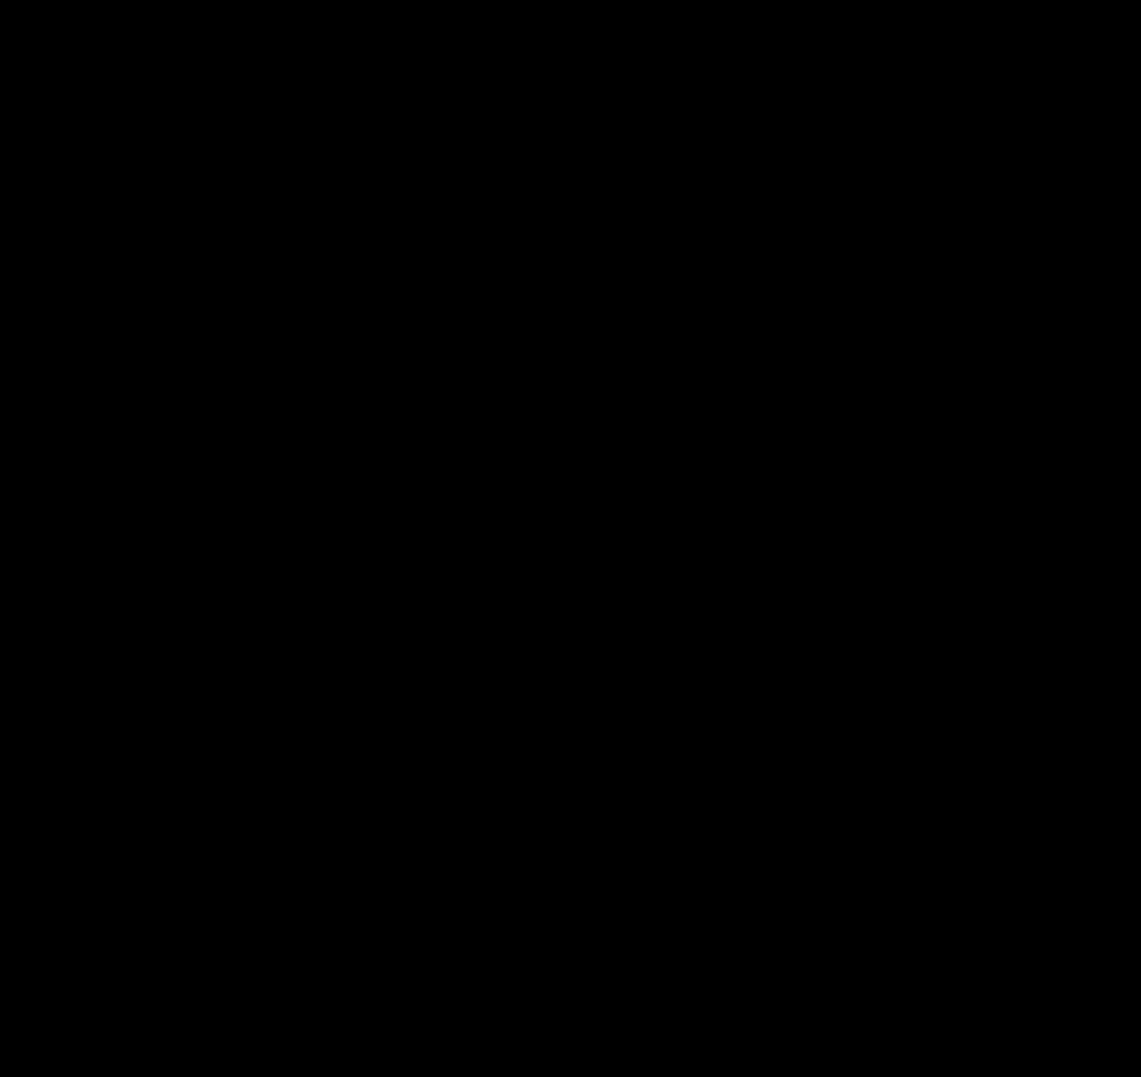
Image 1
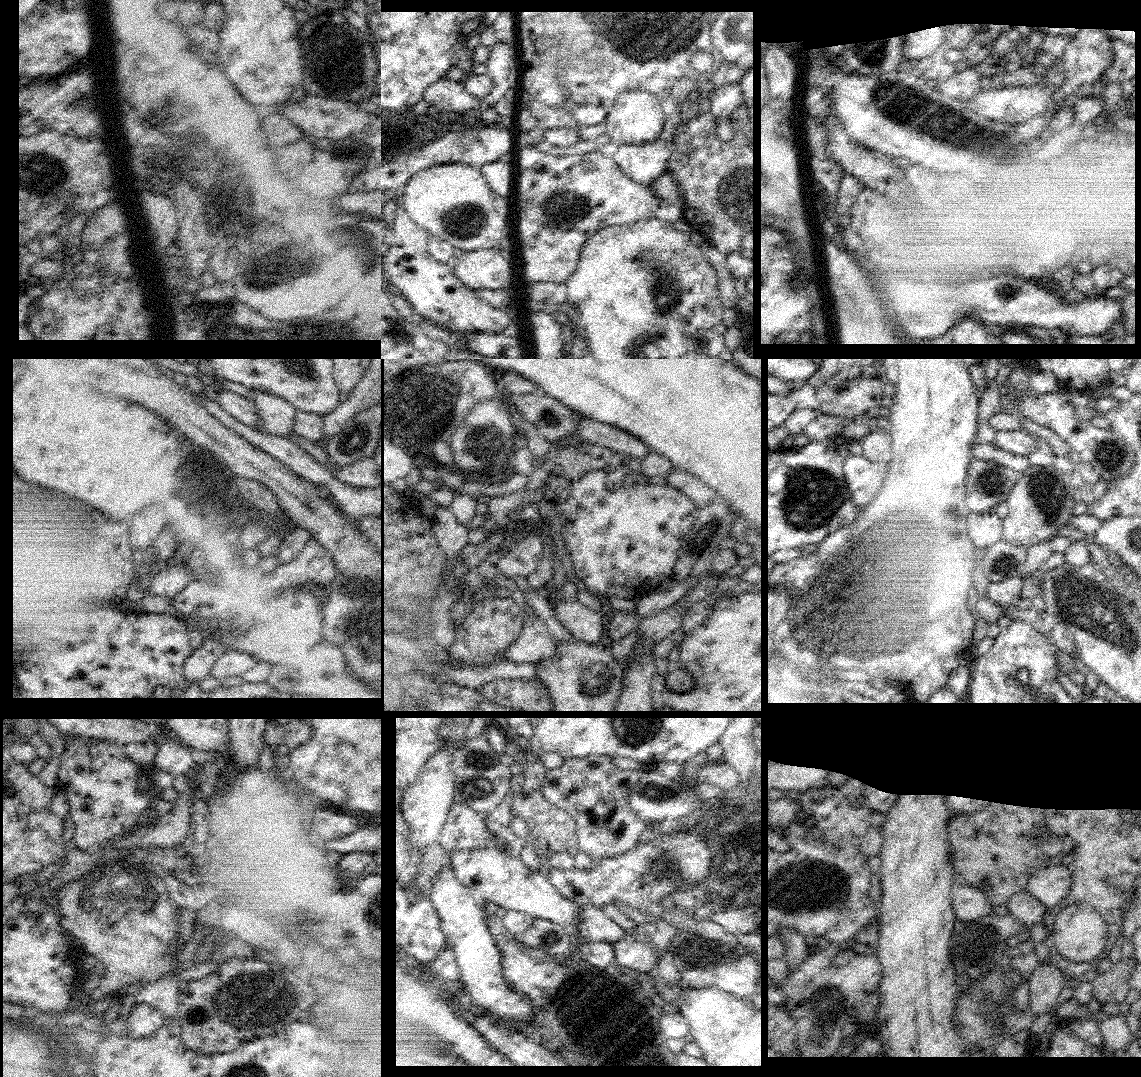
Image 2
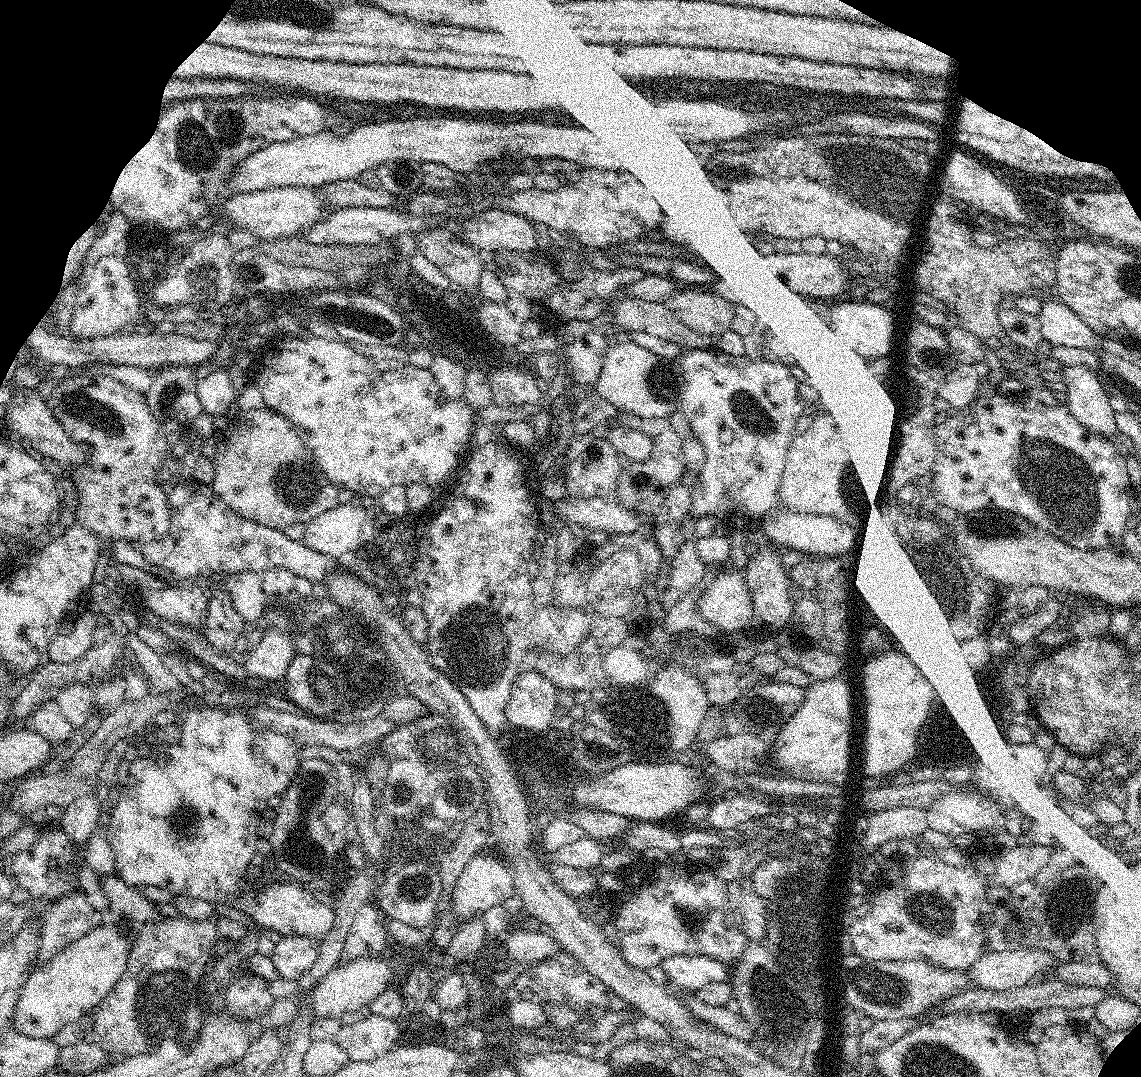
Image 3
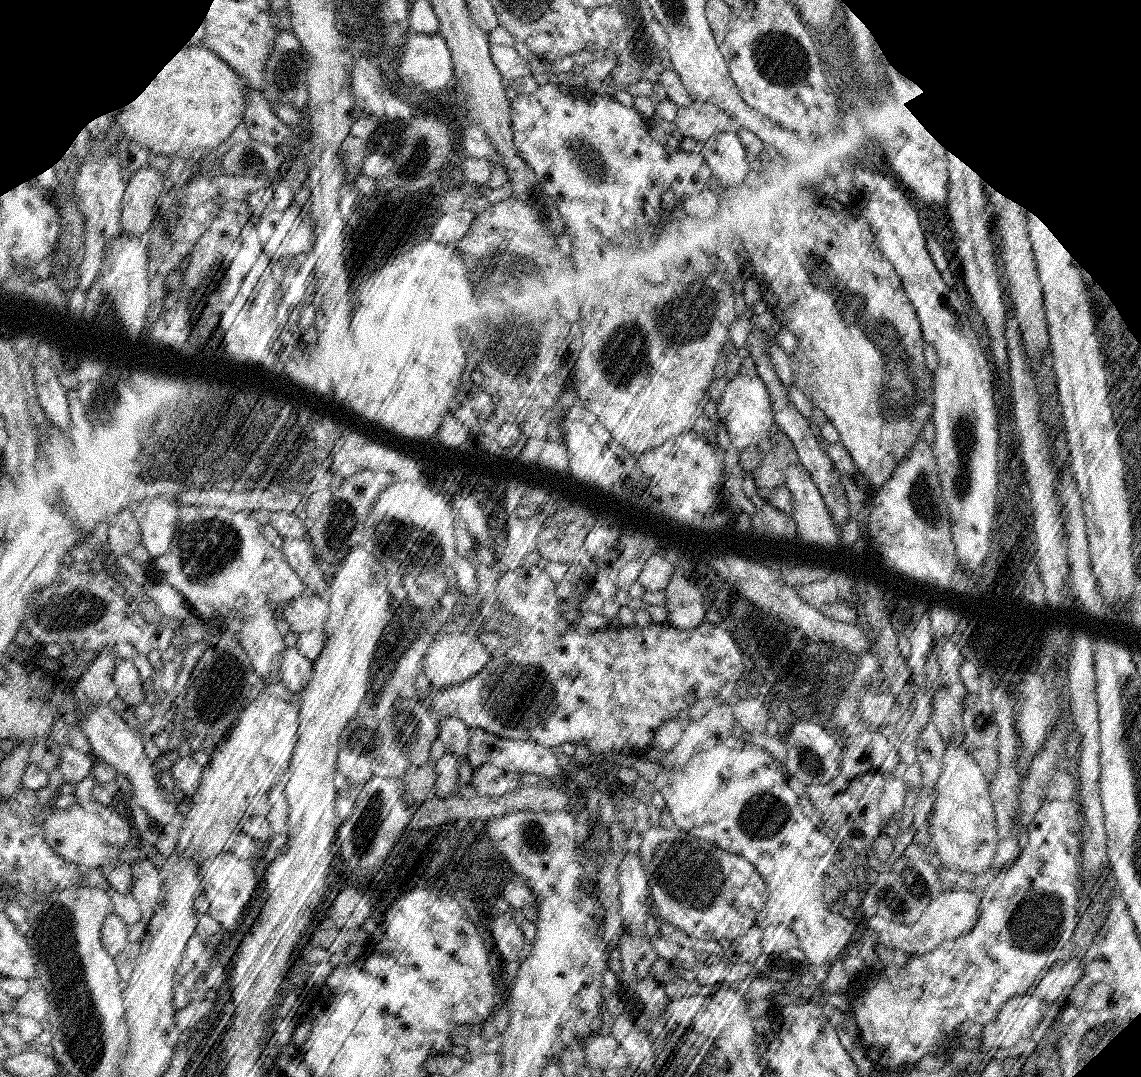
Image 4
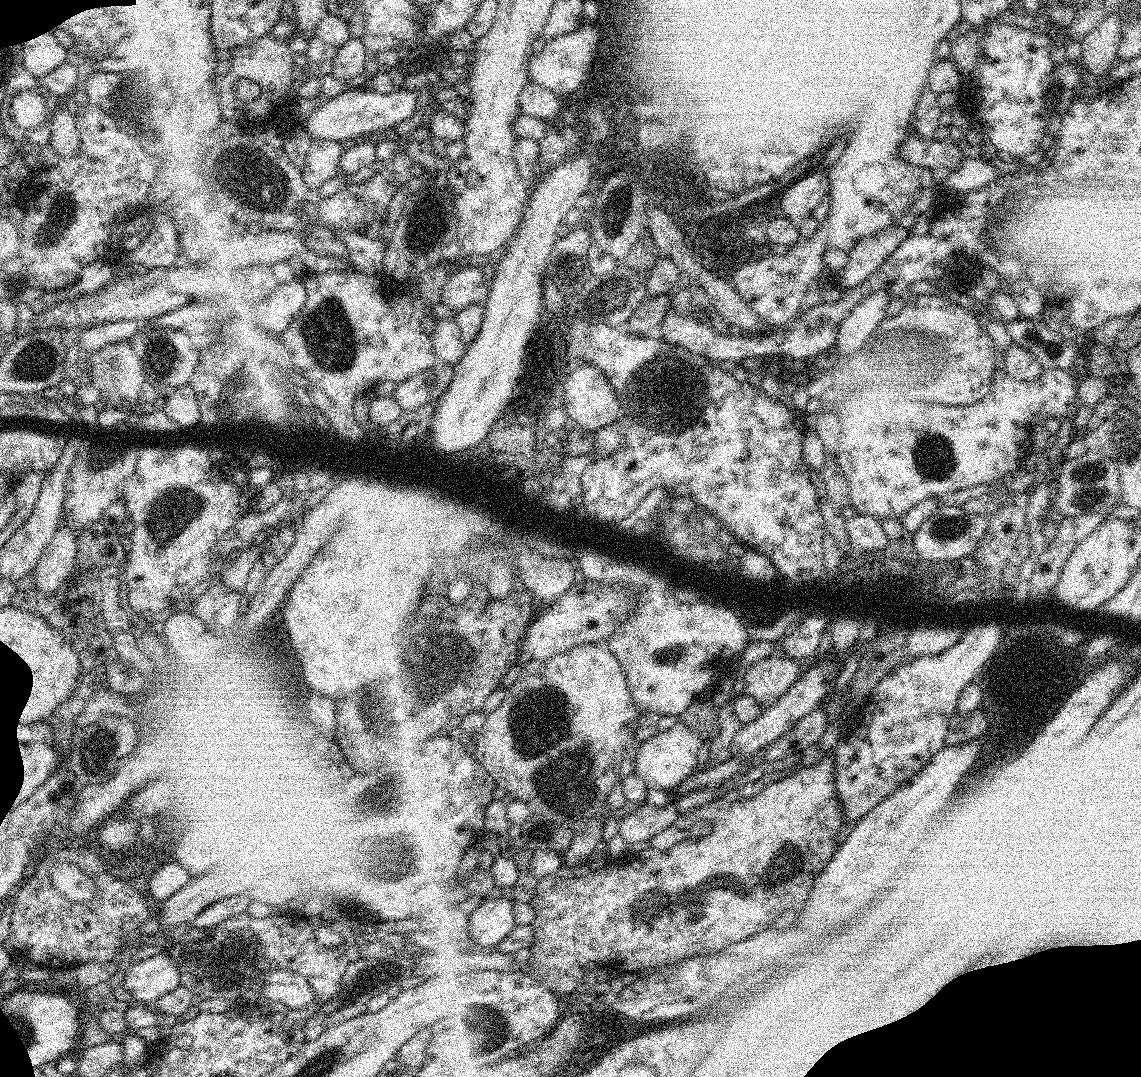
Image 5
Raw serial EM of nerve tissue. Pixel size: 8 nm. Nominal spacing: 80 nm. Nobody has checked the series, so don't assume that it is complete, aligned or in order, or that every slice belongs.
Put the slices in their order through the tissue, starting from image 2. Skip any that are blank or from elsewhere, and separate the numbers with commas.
2, 4, 5, 3

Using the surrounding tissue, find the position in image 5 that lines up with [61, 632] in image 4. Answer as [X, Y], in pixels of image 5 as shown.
[266, 162]

